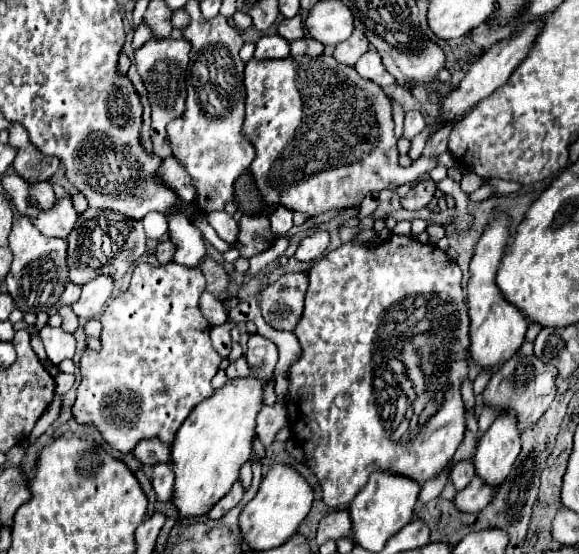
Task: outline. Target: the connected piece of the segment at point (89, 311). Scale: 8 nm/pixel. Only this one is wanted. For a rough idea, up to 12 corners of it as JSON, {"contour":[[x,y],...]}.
{"contour":[[96,277],[82,287],[72,305],[78,317],[92,319],[102,311],[112,279]]}

